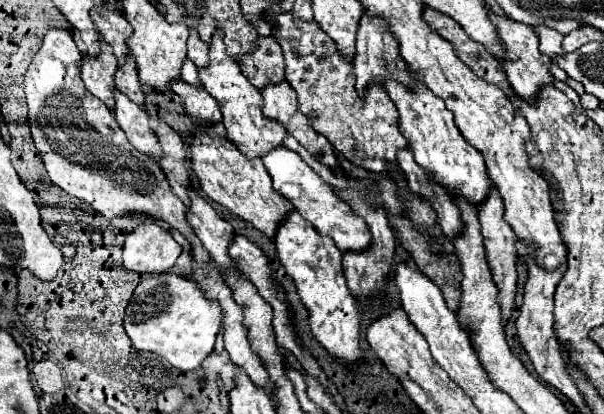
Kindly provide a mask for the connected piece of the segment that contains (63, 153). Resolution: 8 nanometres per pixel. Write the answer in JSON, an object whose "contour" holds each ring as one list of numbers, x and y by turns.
{"contour":[[49,28,39,52,35,54,33,62,29,64,25,72,25,96,29,106,29,126,35,140,35,146,43,158,43,164,49,172,49,180,57,184,61,190,65,190,69,196,81,198,85,192,85,200,91,200,89,204,103,214,105,218,123,216,127,212,141,212,151,218,161,218,169,222,173,228,177,228,189,242,191,250,199,260,207,260,207,252,201,244,201,240,195,236,193,228,185,220,185,206,183,202,171,192,167,178,163,176,163,170,159,164,147,156,137,152,129,142,127,136,123,136,123,130,117,126,113,112,91,92,87,92,81,76,79,76,79,64,81,64,81,52,65,28]]}

